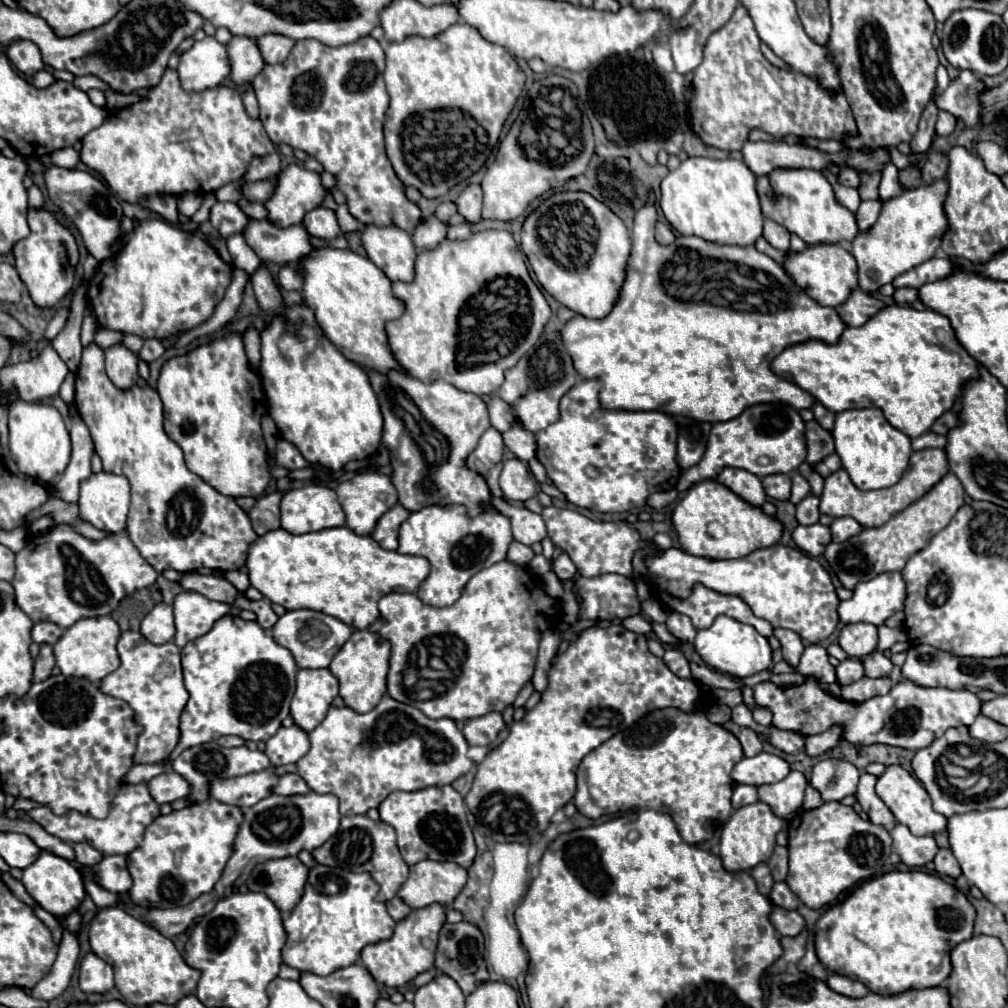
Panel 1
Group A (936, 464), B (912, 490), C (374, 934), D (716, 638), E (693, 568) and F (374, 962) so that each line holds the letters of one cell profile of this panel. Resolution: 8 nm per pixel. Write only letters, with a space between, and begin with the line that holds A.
A B
C
D
E
F

